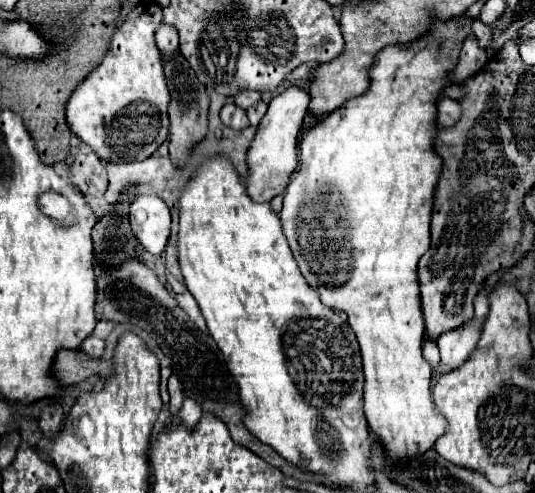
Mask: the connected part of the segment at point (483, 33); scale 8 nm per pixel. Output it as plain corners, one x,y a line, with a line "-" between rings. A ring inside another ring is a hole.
475,19
473,21
473,35
479,39
479,45
481,47
487,47
489,45
489,39
491,39
491,29
485,23
481,23
479,19

